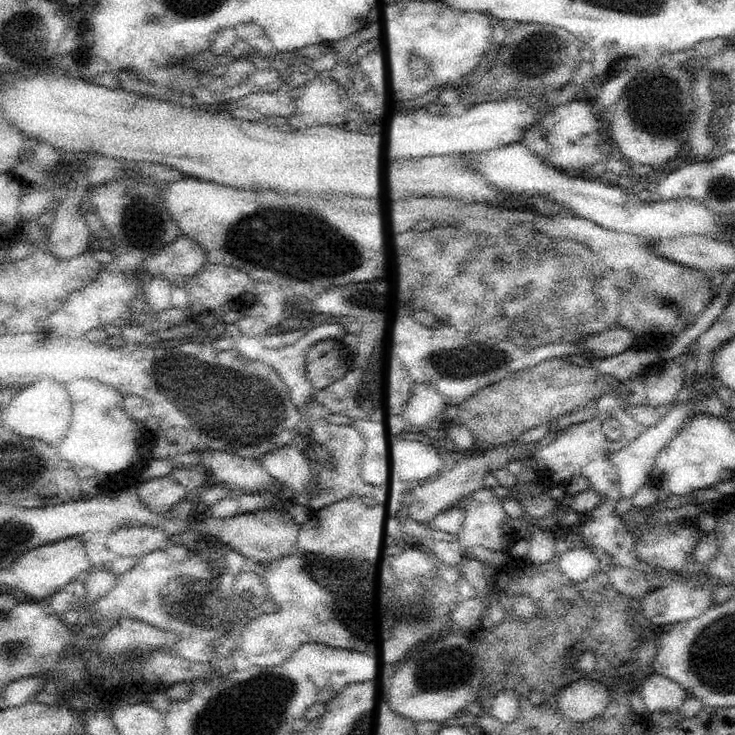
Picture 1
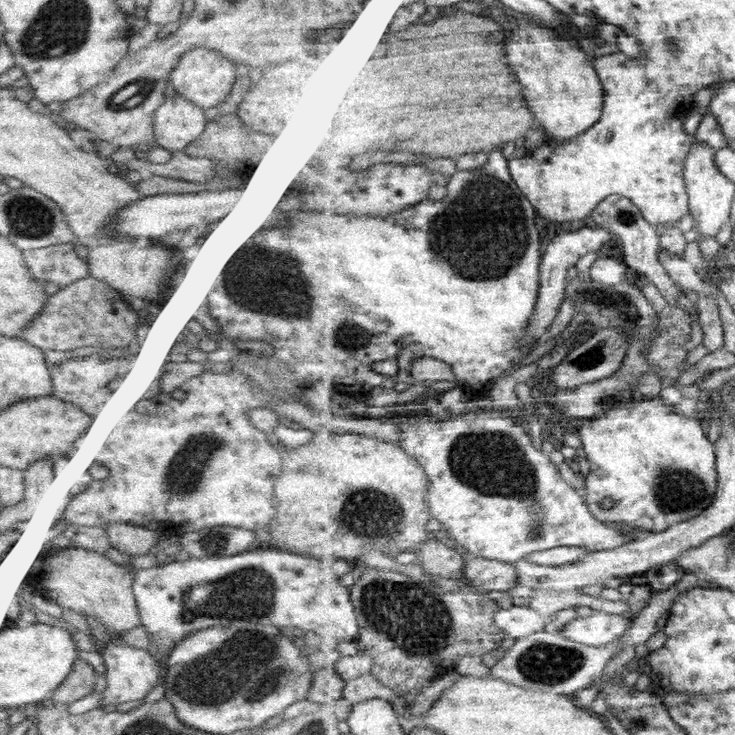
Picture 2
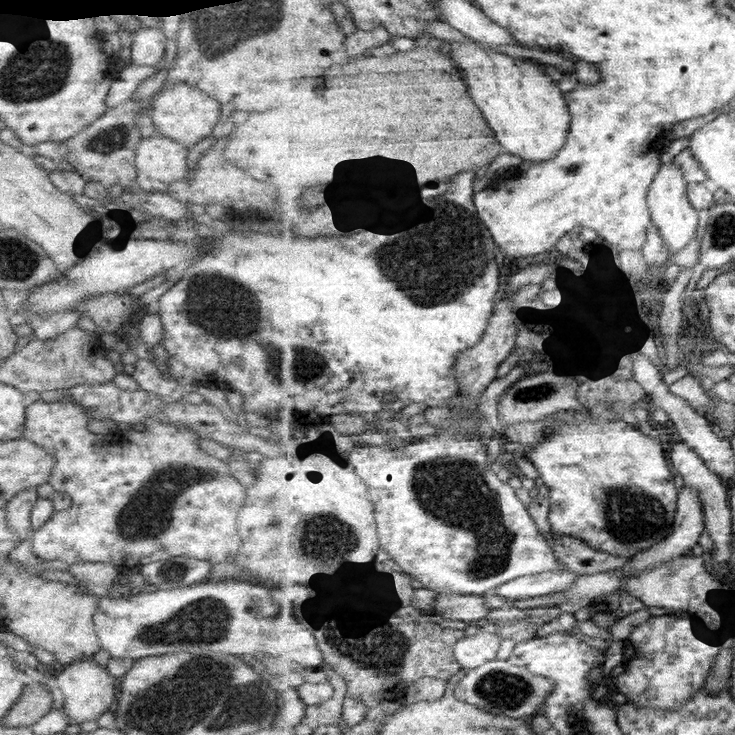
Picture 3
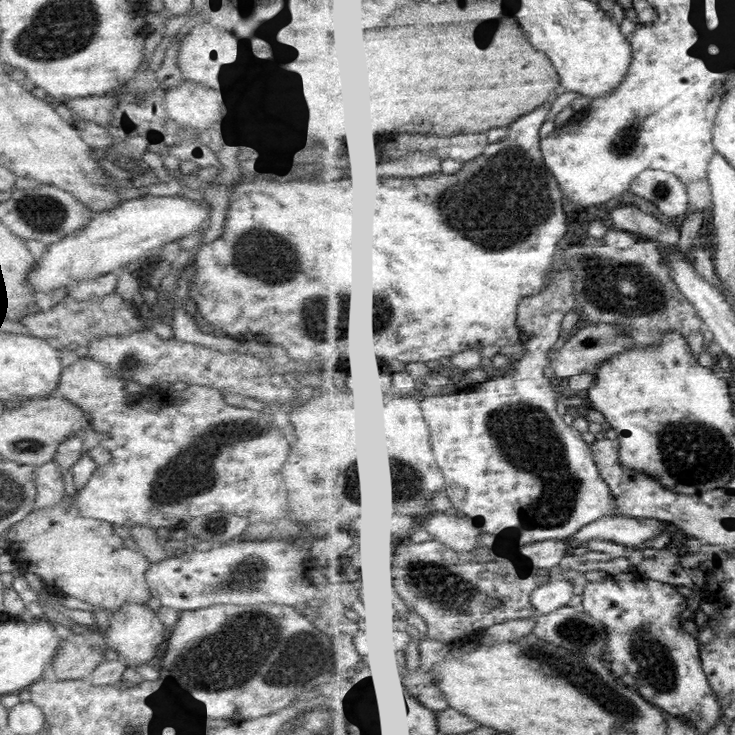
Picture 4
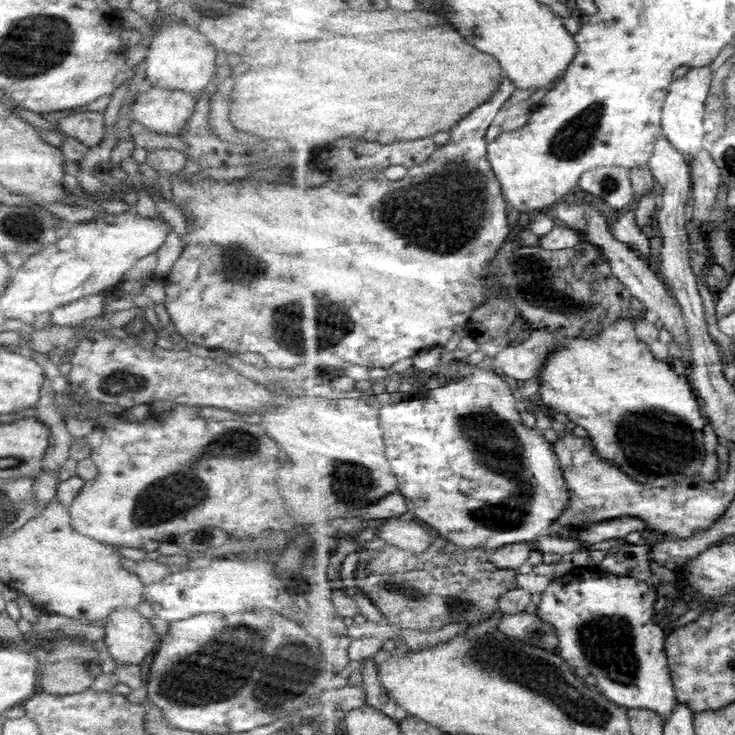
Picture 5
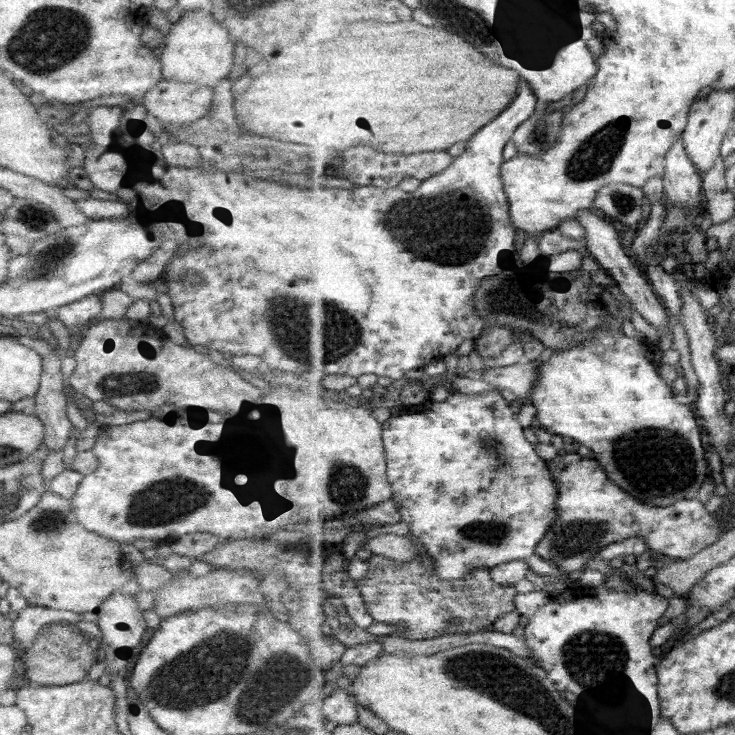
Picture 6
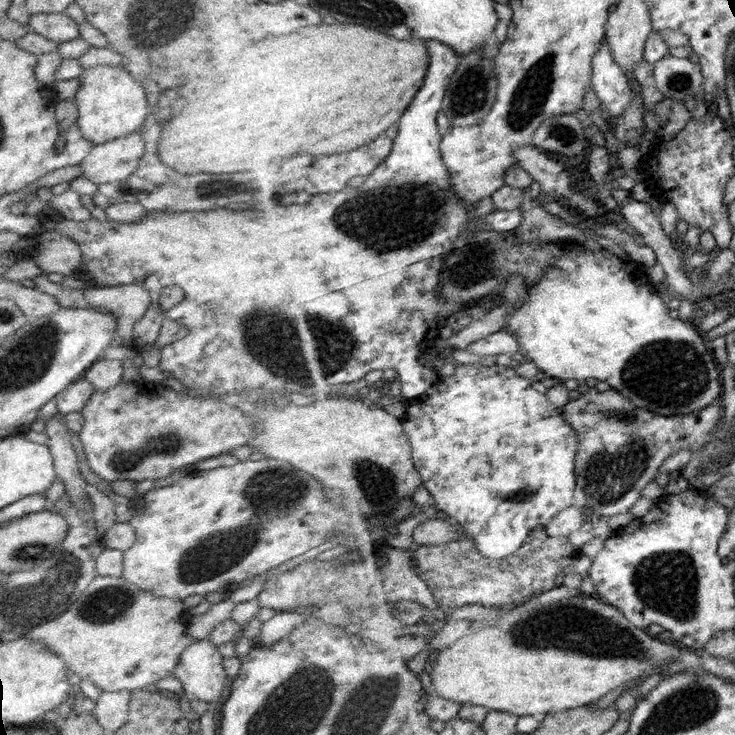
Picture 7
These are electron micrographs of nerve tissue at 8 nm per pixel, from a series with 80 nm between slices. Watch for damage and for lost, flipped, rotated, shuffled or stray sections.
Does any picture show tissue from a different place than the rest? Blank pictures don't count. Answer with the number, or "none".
1

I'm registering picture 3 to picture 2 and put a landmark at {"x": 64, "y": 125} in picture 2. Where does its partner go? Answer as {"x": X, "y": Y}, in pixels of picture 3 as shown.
{"x": 45, "y": 166}

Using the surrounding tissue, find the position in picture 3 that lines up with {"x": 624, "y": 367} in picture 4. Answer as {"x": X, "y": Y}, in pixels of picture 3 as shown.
{"x": 556, "y": 423}

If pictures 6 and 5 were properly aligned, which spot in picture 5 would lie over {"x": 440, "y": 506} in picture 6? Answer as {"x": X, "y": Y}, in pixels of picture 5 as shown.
{"x": 442, "y": 493}

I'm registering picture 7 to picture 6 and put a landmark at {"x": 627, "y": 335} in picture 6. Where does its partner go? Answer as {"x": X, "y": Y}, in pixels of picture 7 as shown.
{"x": 608, "y": 265}

